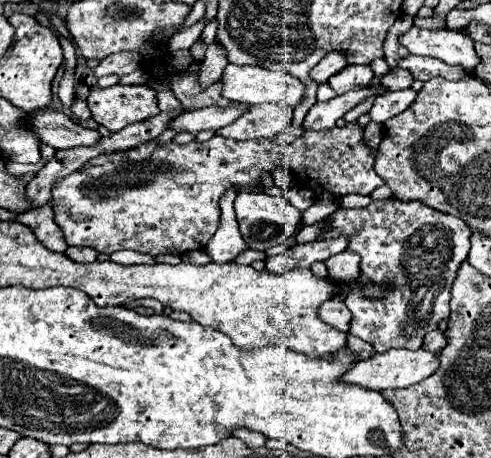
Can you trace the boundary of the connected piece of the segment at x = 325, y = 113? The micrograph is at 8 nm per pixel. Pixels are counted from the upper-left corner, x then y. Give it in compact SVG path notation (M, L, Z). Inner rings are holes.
M376 85L374 89L360 89L360 91L348 91L340 97L334 97L330 101L324 103L314 103L314 107L310 107L302 127L304 129L312 129L312 131L322 131L322 129L330 129L336 125L336 121L340 117L344 117L344 113L348 111L348 107L356 107L362 99L372 97L372 95L382 95L384 87Z

